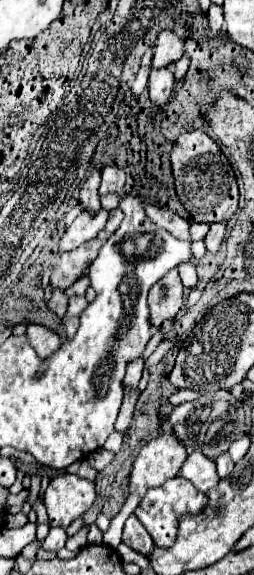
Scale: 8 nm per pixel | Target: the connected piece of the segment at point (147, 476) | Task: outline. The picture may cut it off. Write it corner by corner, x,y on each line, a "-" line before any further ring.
162,433
160,437
148,441
148,443
140,449
140,453
138,453
138,457
136,457
136,461
134,461
134,465
132,465
132,473
130,473
129,496
121,511
111,519
109,528
103,534
104,545
108,545
112,547
112,549
118,547
122,542
122,531
125,521
134,512
142,500
142,497
144,497
144,493
146,493
150,487
160,487
160,485
164,485
164,481
174,479
174,477
180,473
180,465
186,461
186,457
188,457
188,453
186,453
184,445
182,445
174,435
170,435
170,433

